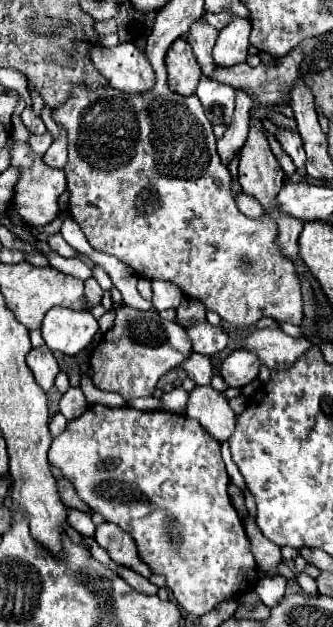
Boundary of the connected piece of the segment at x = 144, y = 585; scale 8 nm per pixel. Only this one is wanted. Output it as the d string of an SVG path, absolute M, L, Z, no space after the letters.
M118 566L118 576L122 576L134 590L142 592L142 594L156 594L158 592L158 586L154 586L148 578L124 568L124 566Z

